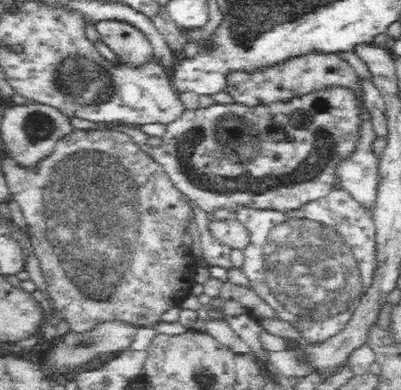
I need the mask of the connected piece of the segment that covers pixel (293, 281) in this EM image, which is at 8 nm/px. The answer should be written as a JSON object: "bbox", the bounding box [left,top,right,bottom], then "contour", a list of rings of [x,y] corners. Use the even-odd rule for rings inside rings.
{"bbox":[231,187,376,342],"contour":[[[339,187],[331,195],[327,195],[327,198],[311,201],[311,203],[303,205],[298,211],[282,212],[271,209],[263,210],[251,206],[239,206],[235,211],[232,211],[231,216],[233,219],[239,221],[244,229],[247,230],[248,244],[247,247],[243,247],[243,265],[241,267],[243,275],[247,276],[247,283],[250,283],[251,287],[275,310],[279,319],[294,323],[301,330],[301,334],[303,334],[302,340],[307,342],[326,340],[337,335],[347,327],[347,323],[353,317],[356,302],[360,295],[365,289],[366,291],[370,289],[371,283],[373,282],[373,272],[376,268],[376,243],[374,240],[376,229],[372,220],[371,211],[360,207],[349,193]]]}

